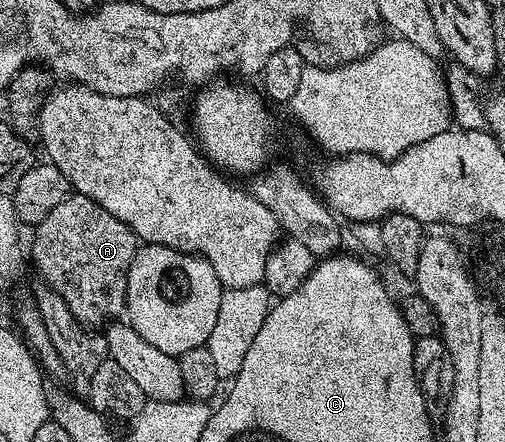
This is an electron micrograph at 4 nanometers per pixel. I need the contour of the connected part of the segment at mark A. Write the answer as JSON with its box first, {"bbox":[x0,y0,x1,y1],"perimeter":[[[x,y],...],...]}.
{"bbox":[30,192,138,327],"perimeter":[[[73,192],[35,226],[33,233],[36,234],[32,245],[30,241],[31,264],[40,272],[43,284],[68,304],[71,316],[76,316],[84,325],[100,327],[125,312],[123,296],[96,297],[99,293],[124,295],[128,292],[128,272],[138,248],[138,238],[122,219],[110,215],[97,201]]]}

